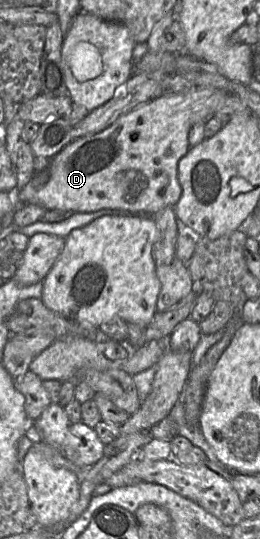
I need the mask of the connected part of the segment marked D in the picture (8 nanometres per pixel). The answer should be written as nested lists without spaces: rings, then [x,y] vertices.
[[[194,87],[186,93],[159,96],[119,116],[106,129],[72,140],[50,160],[36,157],[36,173],[47,169],[48,180],[42,186],[35,186],[31,179],[18,188],[18,202],[36,204],[45,210],[57,209],[73,213],[111,209],[158,214],[166,207],[174,207],[182,193],[178,180],[178,162],[190,149],[189,130],[194,124],[207,122],[214,117],[227,95],[214,88]]]

